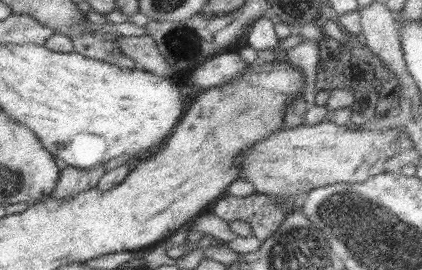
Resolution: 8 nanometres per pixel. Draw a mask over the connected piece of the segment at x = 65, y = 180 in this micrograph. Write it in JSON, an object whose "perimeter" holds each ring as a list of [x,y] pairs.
{"perimeter":[[[104,163],[92,169],[80,169],[67,165],[61,172],[60,181],[50,195],[52,198],[71,199],[78,193],[97,188],[100,179],[107,173]]]}

